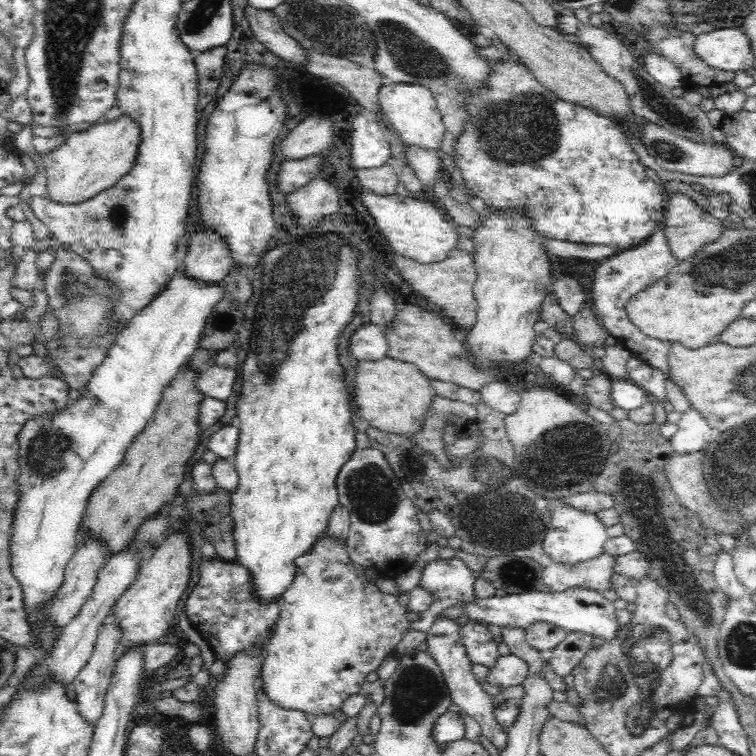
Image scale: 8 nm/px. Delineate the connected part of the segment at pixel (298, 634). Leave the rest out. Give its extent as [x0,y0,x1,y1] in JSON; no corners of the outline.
[258,536,412,720]

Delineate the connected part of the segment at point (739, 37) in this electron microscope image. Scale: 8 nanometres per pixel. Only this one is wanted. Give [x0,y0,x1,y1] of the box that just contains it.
[691,27,753,72]

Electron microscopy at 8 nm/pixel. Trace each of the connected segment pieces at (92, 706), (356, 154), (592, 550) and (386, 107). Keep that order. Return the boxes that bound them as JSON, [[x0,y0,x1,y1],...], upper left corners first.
[[73,623,118,729],[348,114,392,170],[542,506,608,566],[376,81,446,151]]

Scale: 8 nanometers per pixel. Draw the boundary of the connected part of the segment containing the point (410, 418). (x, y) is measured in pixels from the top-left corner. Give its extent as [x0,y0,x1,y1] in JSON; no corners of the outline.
[352,357,436,435]

